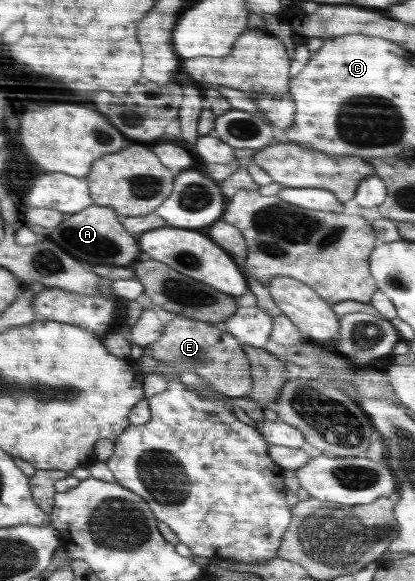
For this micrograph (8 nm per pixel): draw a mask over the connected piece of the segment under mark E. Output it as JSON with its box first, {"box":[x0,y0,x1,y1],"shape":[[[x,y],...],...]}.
{"box":[143,314,251,397],"shape":[[[176,314],[157,340],[147,341],[143,350],[151,357],[181,372],[197,373],[205,383],[228,397],[246,397],[251,393],[250,365],[242,345],[228,333],[210,323]]]}

